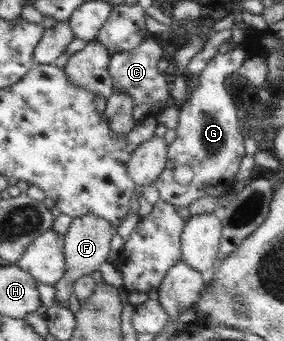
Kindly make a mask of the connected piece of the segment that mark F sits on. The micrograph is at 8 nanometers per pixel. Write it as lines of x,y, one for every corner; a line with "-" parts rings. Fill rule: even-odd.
89,214
80,218
74,218
65,238
64,252
68,263
68,271
65,273
64,279
54,286
56,288
55,299
57,299
57,302
69,306
69,299
74,294
74,284
85,276
91,276
94,271
98,271
103,263
108,262
114,234
114,225
101,216

